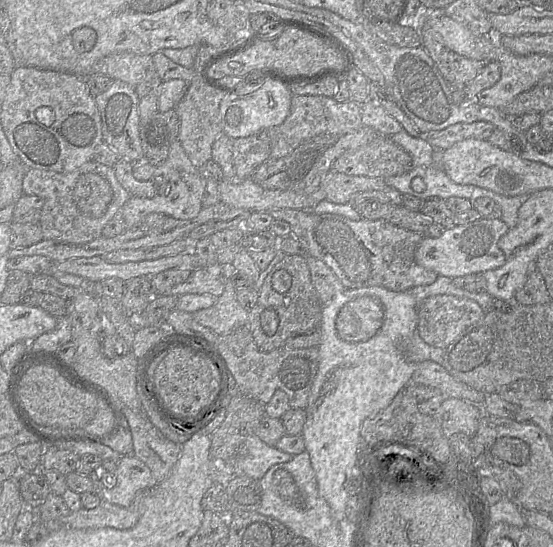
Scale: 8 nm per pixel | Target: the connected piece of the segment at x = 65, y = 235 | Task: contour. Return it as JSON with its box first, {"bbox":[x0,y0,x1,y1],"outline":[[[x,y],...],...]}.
{"bbox":[23,161,131,244],"outline":[[[94,161],[67,174],[29,168],[23,193],[44,199],[39,220],[43,239],[70,244],[84,244],[102,236],[103,227],[131,197],[117,181],[113,167]]]}

